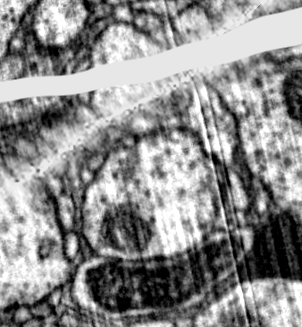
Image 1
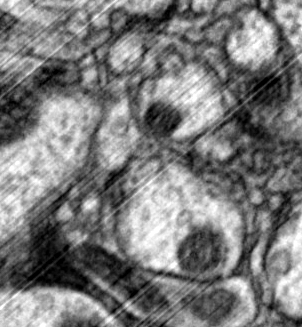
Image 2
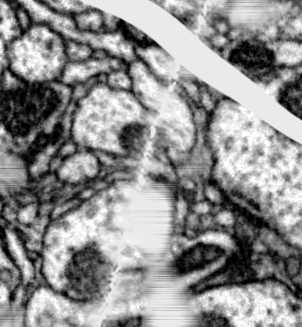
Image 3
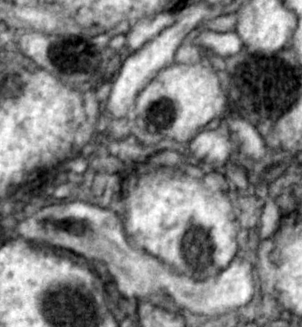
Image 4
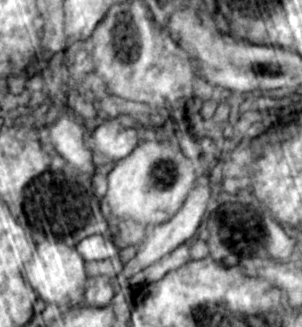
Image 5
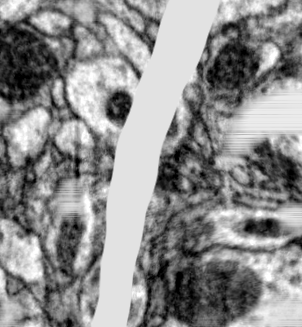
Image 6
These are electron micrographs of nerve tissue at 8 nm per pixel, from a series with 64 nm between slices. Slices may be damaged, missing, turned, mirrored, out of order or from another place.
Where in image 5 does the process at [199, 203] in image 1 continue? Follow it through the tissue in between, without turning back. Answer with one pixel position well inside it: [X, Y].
[137, 59]

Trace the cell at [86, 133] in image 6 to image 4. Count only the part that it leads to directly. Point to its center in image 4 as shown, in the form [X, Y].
[208, 146]

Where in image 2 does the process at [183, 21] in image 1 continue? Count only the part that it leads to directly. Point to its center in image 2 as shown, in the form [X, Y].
[126, 52]

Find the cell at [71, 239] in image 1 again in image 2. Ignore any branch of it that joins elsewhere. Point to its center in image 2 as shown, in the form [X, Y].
[256, 256]

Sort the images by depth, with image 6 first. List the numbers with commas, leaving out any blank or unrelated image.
6, 5, 4, 3, 2, 1

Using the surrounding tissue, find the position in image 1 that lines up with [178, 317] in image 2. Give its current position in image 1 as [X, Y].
[147, 300]

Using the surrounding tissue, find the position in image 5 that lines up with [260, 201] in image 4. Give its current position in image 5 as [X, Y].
[62, 89]

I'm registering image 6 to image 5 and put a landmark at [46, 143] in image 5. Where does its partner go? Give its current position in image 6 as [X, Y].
[7, 125]

